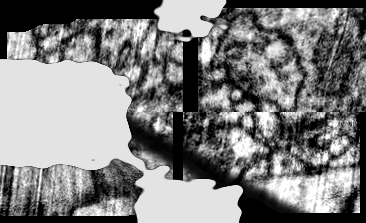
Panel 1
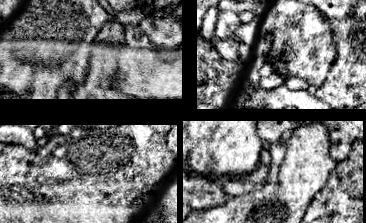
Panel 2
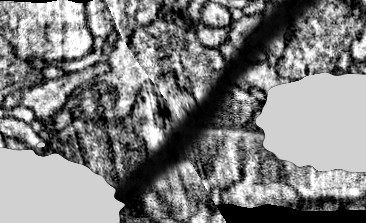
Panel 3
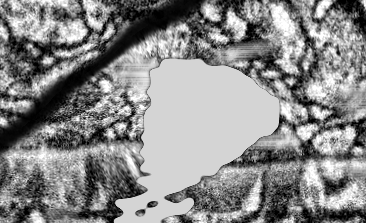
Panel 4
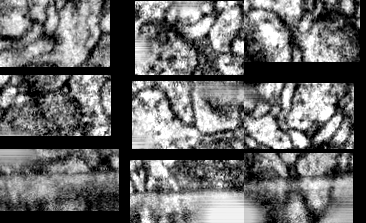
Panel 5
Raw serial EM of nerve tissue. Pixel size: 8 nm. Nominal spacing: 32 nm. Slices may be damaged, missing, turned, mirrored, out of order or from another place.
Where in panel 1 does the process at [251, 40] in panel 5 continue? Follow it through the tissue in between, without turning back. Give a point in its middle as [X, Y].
[266, 70]

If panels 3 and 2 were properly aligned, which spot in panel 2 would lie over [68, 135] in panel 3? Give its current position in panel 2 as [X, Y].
[66, 140]

